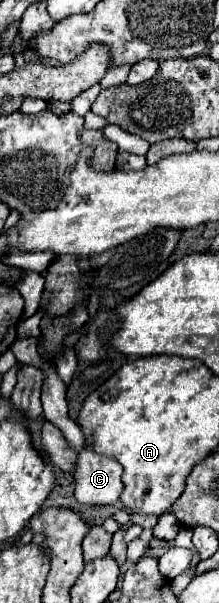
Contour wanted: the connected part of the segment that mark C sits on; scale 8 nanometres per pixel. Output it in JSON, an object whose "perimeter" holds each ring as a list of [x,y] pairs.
{"perimeter":[[[85,442],[77,458],[75,498],[81,504],[115,504],[123,492],[123,466],[115,458],[101,456]]]}

